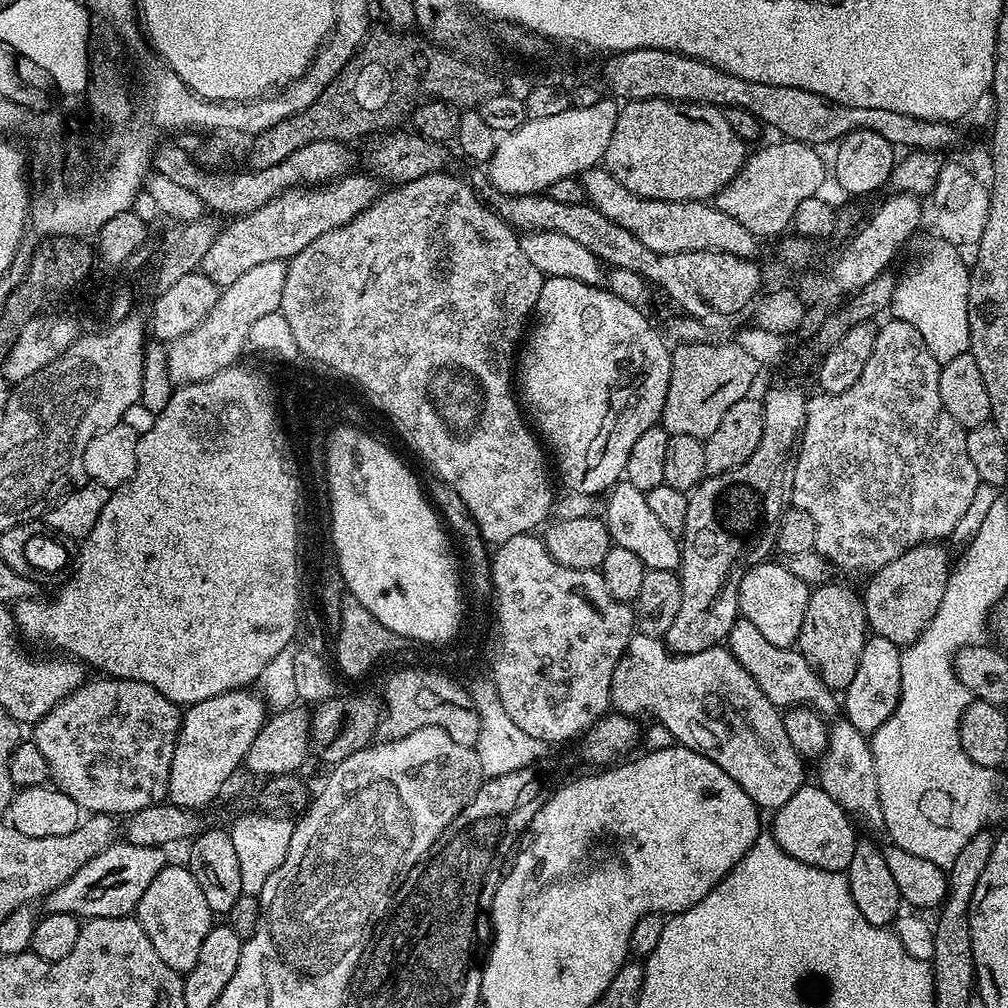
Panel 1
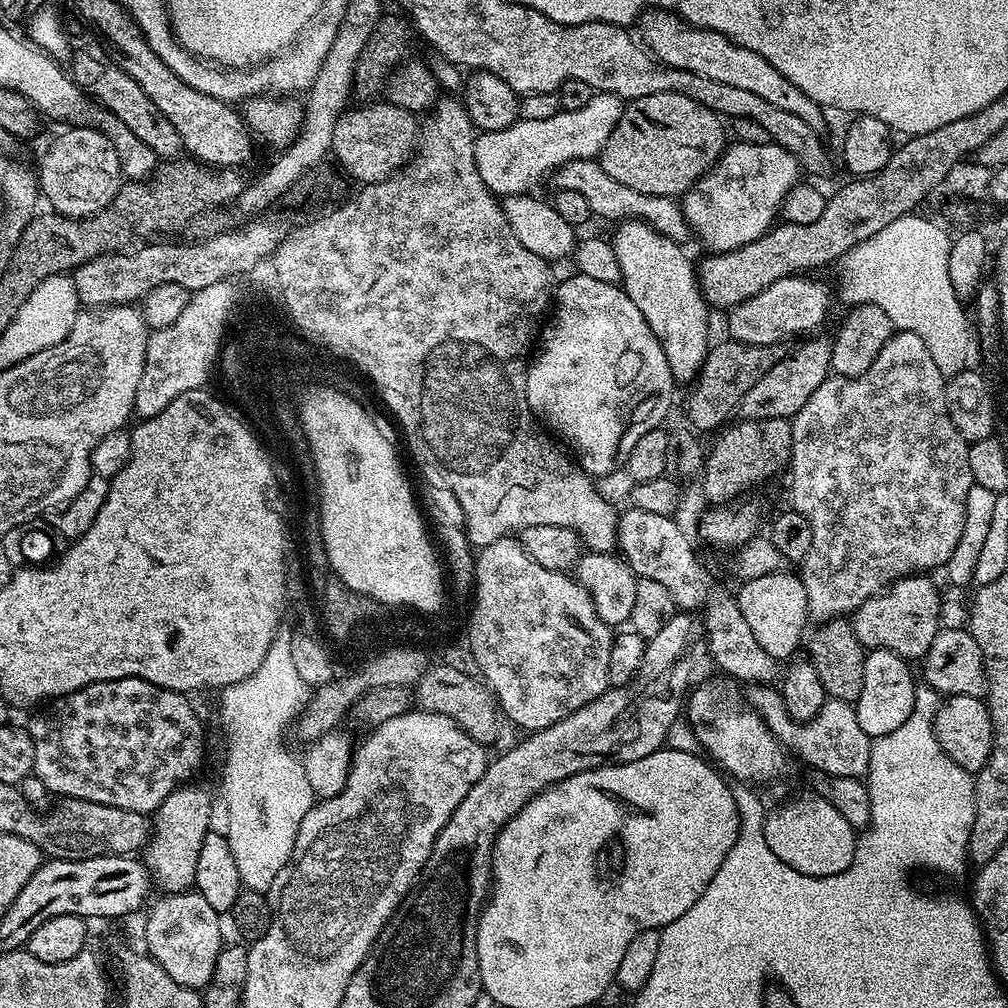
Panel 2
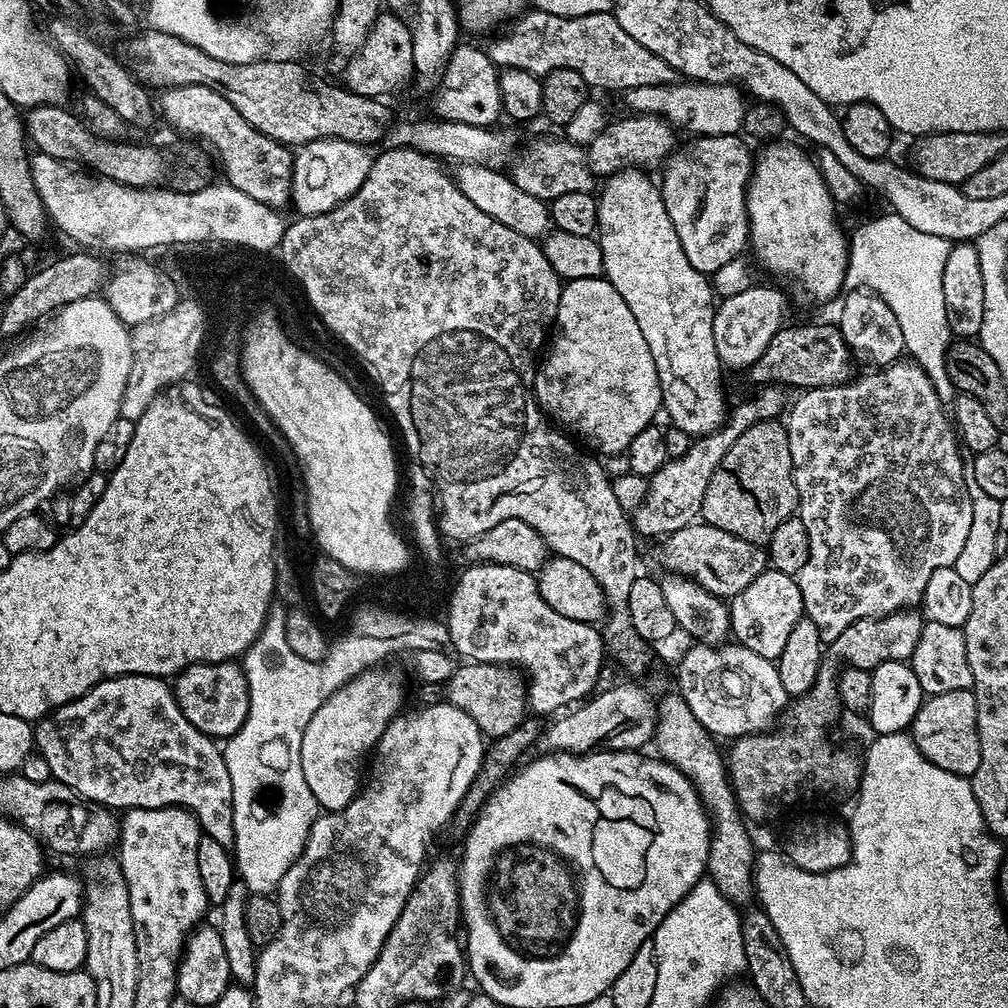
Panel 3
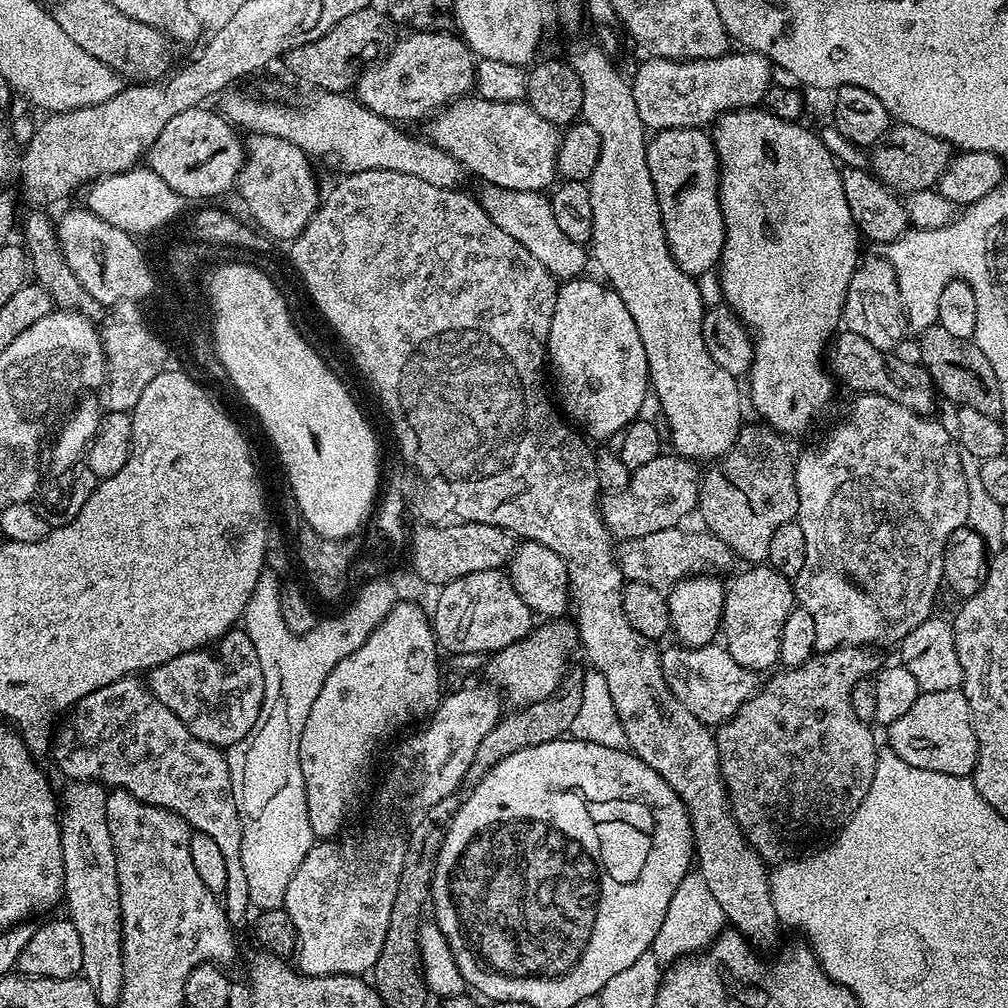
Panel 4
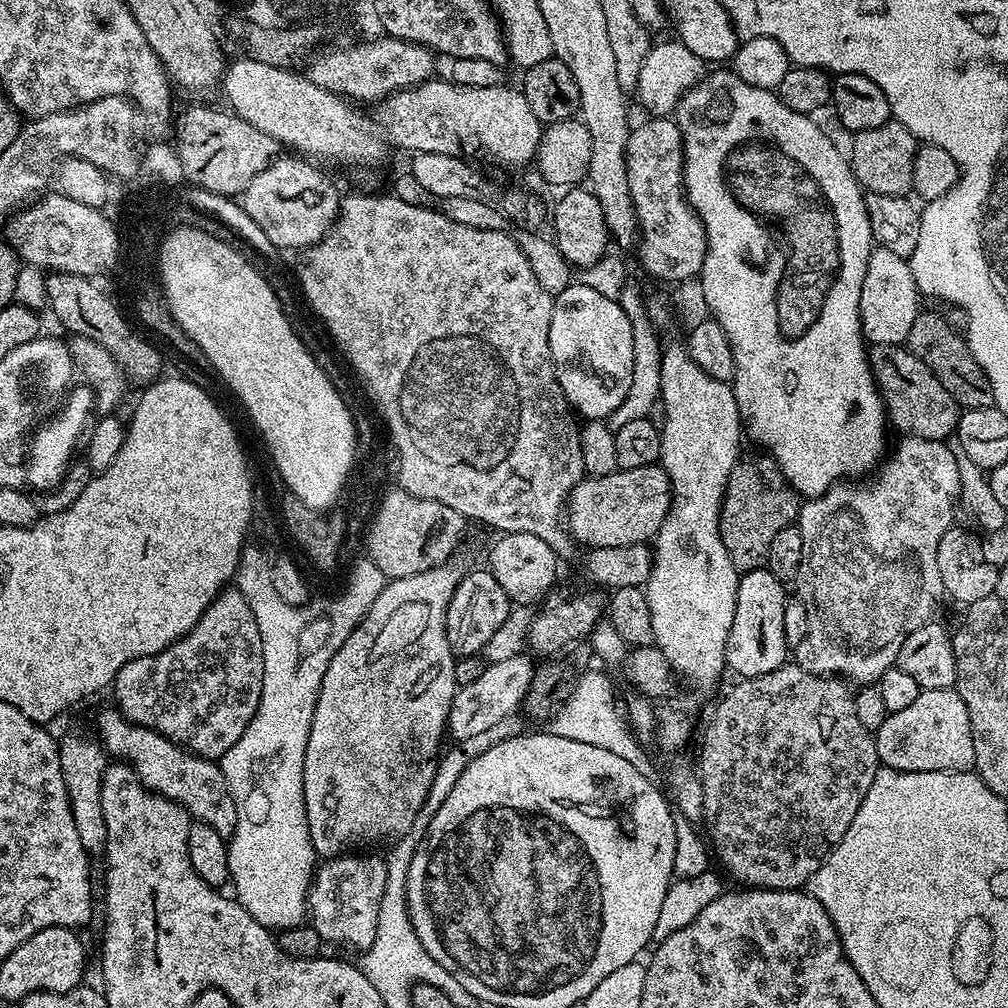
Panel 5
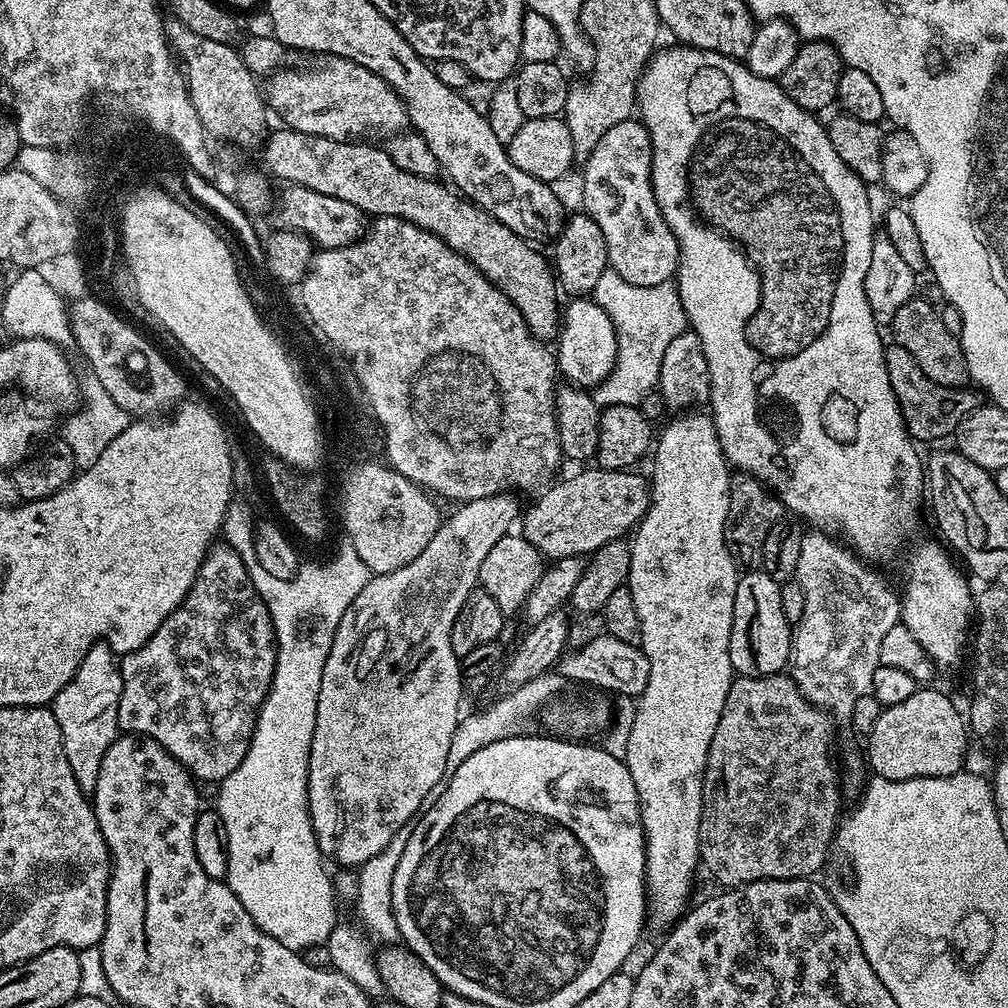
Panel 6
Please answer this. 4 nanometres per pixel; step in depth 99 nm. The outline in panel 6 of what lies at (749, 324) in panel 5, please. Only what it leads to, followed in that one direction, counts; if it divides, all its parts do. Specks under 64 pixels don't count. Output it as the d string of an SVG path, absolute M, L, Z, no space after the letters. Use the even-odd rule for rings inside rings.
M687 46L675 47L661 47L653 52L651 60L645 64L644 73L640 76L640 81L636 87L636 106L639 119L643 120L652 143L652 189L654 190L654 198L658 202L658 210L662 210L662 218L666 218L666 222L670 226L670 230L680 247L680 265L676 267L674 283L678 294L681 296L682 306L685 308L687 327L698 334L698 338L702 342L702 350L706 354L706 366L710 374L710 390L712 391L710 415L712 423L716 426L716 433L720 439L724 456L733 469L749 472L754 478L758 478L760 483L772 495L780 499L780 503L784 505L789 513L793 512L793 514L791 513L793 517L801 516L801 518L796 518L799 518L801 521L809 520L812 523L809 525L813 529L835 534L865 562L888 560L903 546L904 539L915 530L916 523L920 520L920 495L925 495L926 492L926 464L922 456L920 460L920 452L916 449L919 448L917 441L909 436L904 425L902 410L898 406L898 398L894 398L894 386L890 386L890 374L886 374L886 366L884 365L886 344L885 341L880 341L881 329L878 327L874 314L870 310L870 302L866 302L866 286L864 283L866 282L866 270L870 270L870 250L872 249L872 238L874 235L874 227L872 228L872 204L868 201L869 189L864 181L858 178L858 174L854 174L854 170L850 170L850 166L846 166L846 162L842 162L842 158L838 158L838 153L835 152L834 146L830 146L827 127L823 123L819 124L816 121L819 119L813 113L804 111L804 109L798 106L798 102L791 100L775 79L767 80L764 77L759 77L758 74L752 73L744 62L732 60L730 57L723 56L717 52L702 50L701 48L689 48Z

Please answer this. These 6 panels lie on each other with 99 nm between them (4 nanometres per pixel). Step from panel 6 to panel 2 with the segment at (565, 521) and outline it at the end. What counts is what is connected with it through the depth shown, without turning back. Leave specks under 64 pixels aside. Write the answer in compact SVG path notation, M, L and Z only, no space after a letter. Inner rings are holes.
M818 337L805 339L801 348L789 351L777 364L770 366L770 370L766 370L766 374L762 374L762 378L758 378L754 386L750 386L750 390L746 390L746 398L742 398L738 409L743 419L782 418L791 421L792 417L800 413L802 406L810 402L810 394L814 394L814 390L818 390L818 386L822 386L822 382L830 375L832 340L829 337Z

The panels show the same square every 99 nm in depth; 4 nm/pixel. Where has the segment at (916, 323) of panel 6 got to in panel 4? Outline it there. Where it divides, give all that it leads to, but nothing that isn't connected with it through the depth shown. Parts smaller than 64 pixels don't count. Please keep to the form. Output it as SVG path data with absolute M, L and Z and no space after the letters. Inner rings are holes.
M935 323L919 333L919 363L927 368L932 385L943 399L959 405L961 408L973 408L987 416L1003 417L1006 410L1002 406L1002 386L998 386L998 374L994 374L994 366L978 350L975 339L958 338Z

